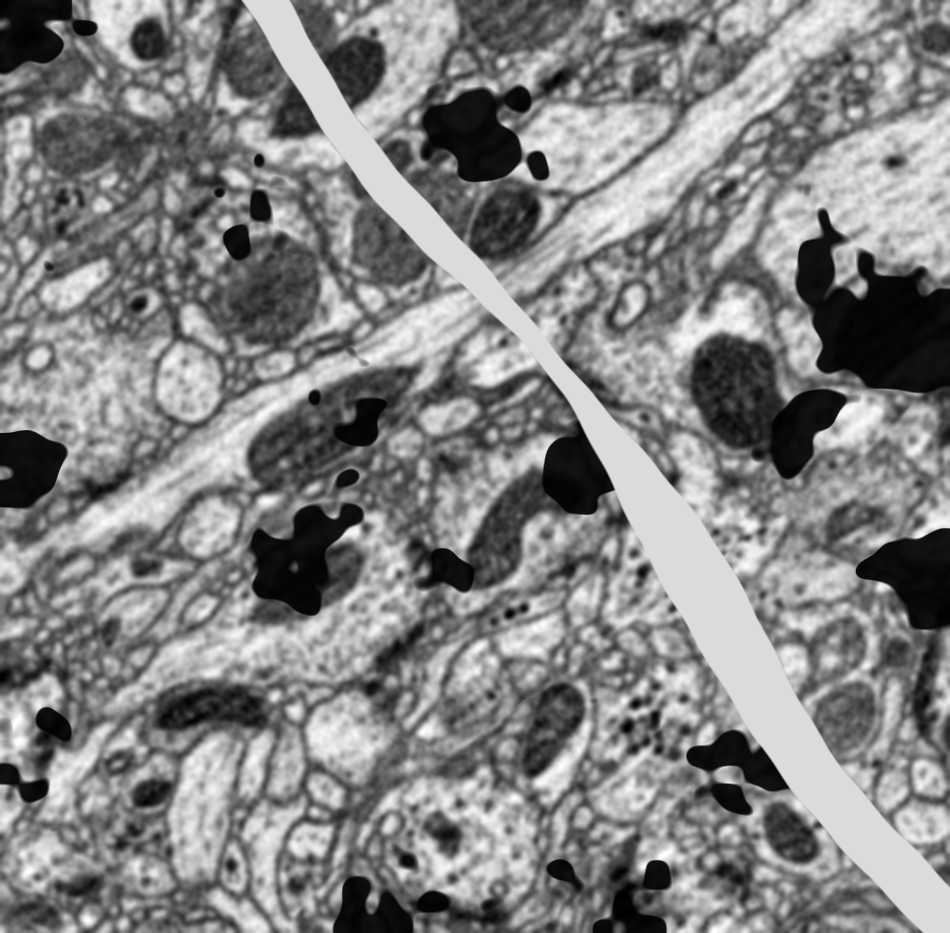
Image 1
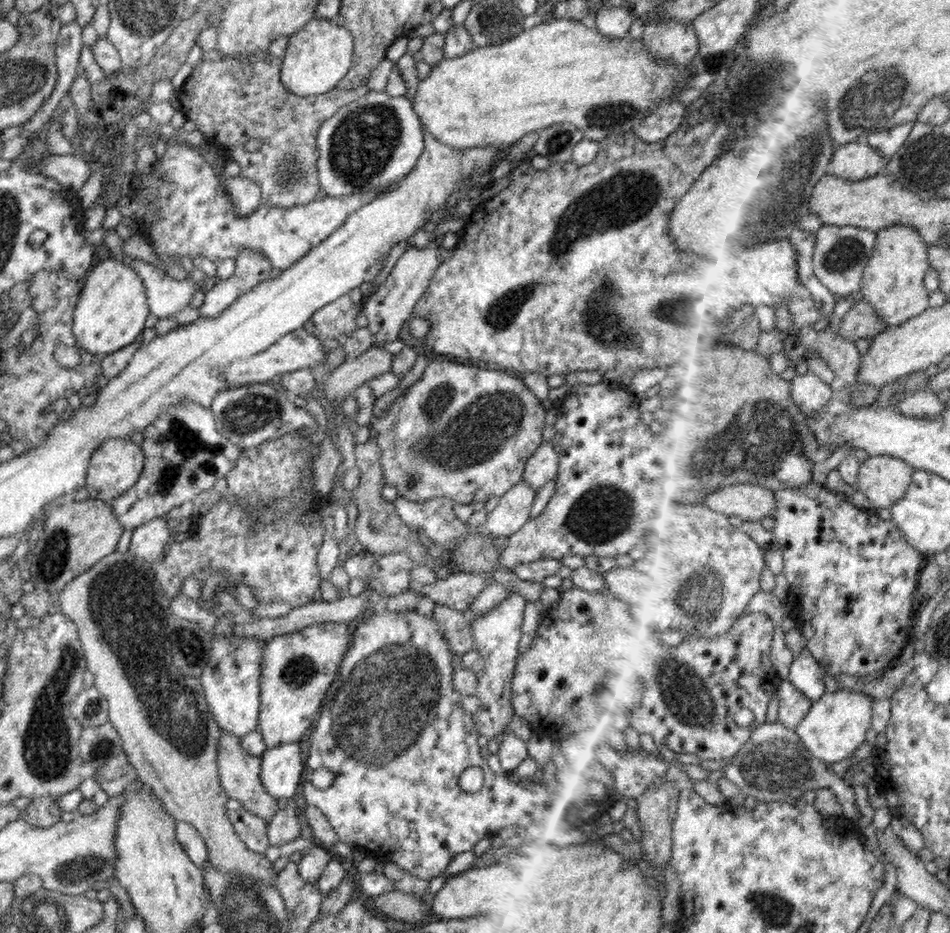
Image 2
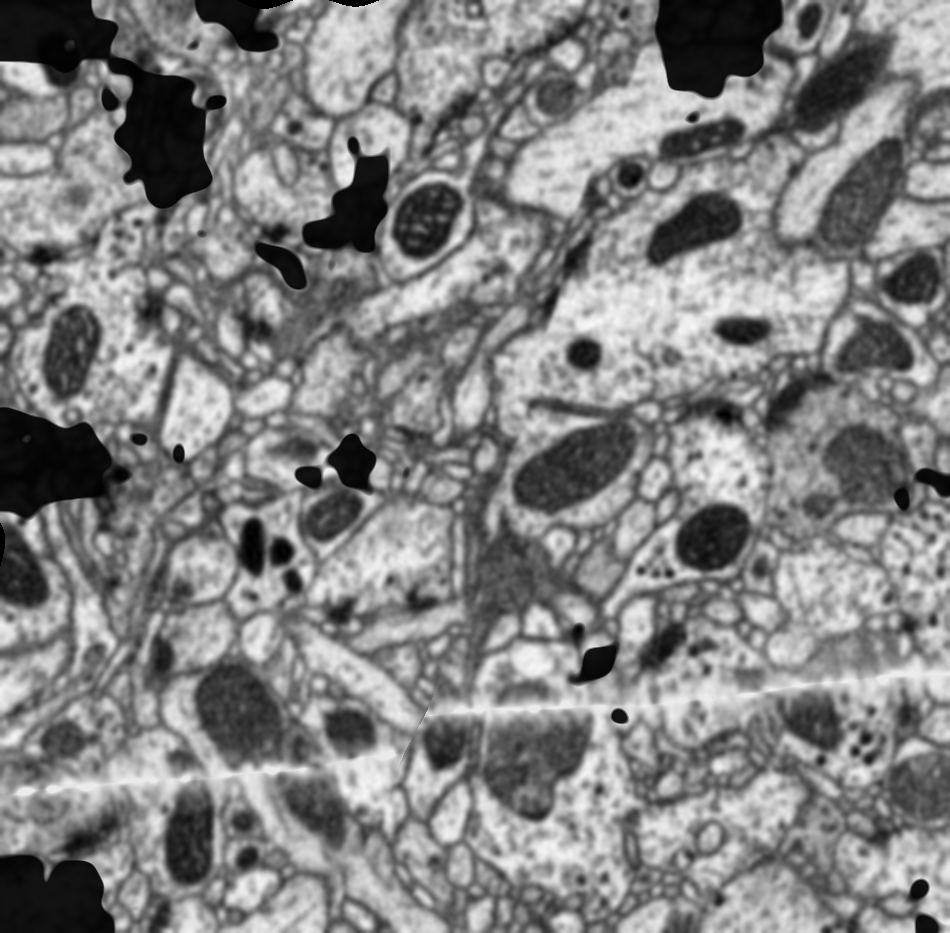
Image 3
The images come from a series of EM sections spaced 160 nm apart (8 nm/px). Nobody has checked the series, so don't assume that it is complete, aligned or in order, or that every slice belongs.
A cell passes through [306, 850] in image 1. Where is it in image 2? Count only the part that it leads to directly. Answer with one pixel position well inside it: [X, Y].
[281, 768]

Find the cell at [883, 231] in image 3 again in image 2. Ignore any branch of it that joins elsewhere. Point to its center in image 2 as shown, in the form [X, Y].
[880, 202]

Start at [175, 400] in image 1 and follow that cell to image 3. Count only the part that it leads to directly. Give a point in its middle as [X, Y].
[201, 403]

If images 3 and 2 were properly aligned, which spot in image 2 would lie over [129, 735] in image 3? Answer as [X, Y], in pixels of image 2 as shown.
[14, 617]

